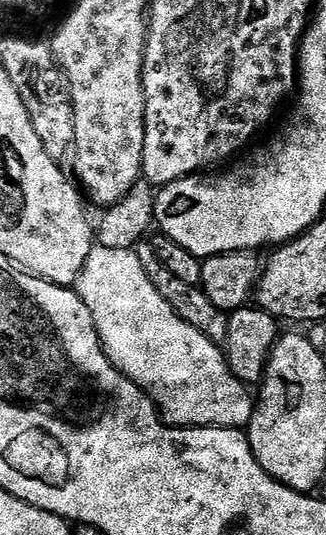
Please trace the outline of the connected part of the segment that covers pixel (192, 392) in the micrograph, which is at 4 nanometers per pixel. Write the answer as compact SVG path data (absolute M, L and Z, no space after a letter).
M94 244L91 255L87 255L87 263L83 263L75 291L83 299L87 311L91 311L91 319L110 363L124 377L141 386L168 424L174 427L214 425L220 429L239 430L248 426L253 418L254 394L229 370L219 346L199 335L191 323L179 319L179 315L171 311L163 295L151 287L151 279L147 279L147 271L143 271L143 263L139 263L133 249L113 251L111 247Z

